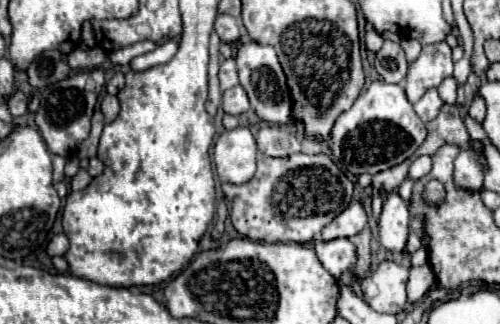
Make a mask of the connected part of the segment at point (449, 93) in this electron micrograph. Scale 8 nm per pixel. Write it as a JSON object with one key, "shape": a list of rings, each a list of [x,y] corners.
{"shape":[[[450,77],[450,79],[444,79],[438,87],[438,93],[440,93],[440,99],[444,103],[456,103],[456,81]]]}

